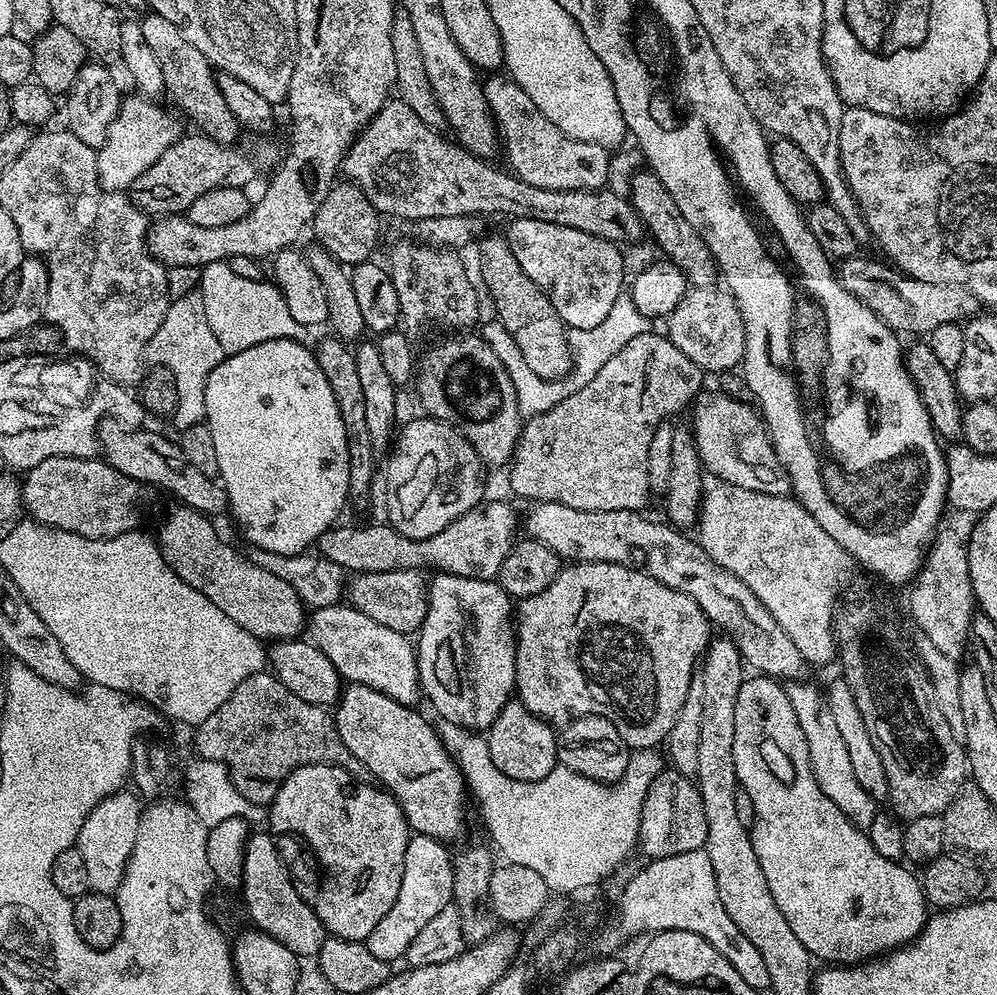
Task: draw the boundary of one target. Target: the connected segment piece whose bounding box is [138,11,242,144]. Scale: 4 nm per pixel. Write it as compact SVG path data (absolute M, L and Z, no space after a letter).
M149 11L139 17L138 23L142 38L146 38L146 46L150 46L154 58L158 58L167 99L172 99L200 127L197 129L203 135L220 144L232 144L235 136L241 134L242 127L222 98L216 81L217 69L212 67L206 54L202 54L202 50L198 50L198 46L194 46L194 42L190 42L190 38L186 38L186 34L170 22L170 18L162 18L162 14Z

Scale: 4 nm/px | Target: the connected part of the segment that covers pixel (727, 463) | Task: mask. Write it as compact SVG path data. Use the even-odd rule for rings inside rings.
M701 391L691 405L690 427L696 440L703 471L709 477L725 484L742 486L742 490L758 490L776 496L776 490L784 490L784 482L776 482L776 451L768 437L763 419L751 403L743 404L724 392ZM709 472L709 473L708 473Z

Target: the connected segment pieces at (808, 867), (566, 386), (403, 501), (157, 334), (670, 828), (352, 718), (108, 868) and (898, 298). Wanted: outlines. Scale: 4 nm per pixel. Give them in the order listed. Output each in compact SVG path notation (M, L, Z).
M756 674L753 677L753 680L752 677L745 679L743 686L738 690L738 702L734 706L734 770L739 787L750 798L750 802L754 802L756 819L750 825L752 845L754 854L758 854L758 866L762 866L762 874L766 874L766 886L770 886L770 894L774 894L774 902L778 902L778 910L782 910L786 922L790 922L790 930L794 930L798 942L802 942L802 946L806 946L808 953L817 961L824 960L820 962L831 962L836 966L851 966L911 945L924 929L930 915L930 905L924 898L923 883L918 879L917 873L915 876L911 872L913 871L911 867L903 868L900 860L891 860L878 854L878 850L874 850L874 846L868 840L867 831L853 826L850 818L846 818L846 814L842 814L842 810L838 810L838 806L834 806L834 802L830 802L826 794L822 794L812 773L806 734L802 734L802 726L798 726L798 714L794 714L794 706L790 706L785 685L763 674Z
M621 294L618 302L614 302L614 310L610 310L605 320L598 322L598 326L590 326L590 330L573 328L569 331L568 345L572 351L572 369L560 380L544 380L538 374L534 374L530 366L526 366L522 350L518 350L518 342L510 338L506 326L498 322L491 323L482 329L482 335L510 374L510 382L516 391L518 410L524 418L542 414L553 408L562 398L570 398L570 394L582 390L582 386L586 386L586 382L590 382L590 378L594 378L594 374L598 374L598 370L602 370L602 366L606 366L606 362L614 358L614 354L622 350L622 346L626 346L626 342L638 338L638 334L647 332L650 328L649 317L644 316L642 310L638 310L638 306L634 306L631 295Z
M418 418L403 425L395 433L391 456L392 461L382 472L386 478L386 502L392 527L406 538L430 538L485 499L480 455L457 428L444 420Z
M199 295L180 296L177 300L175 297L168 305L162 326L158 326L158 330L154 330L154 338L150 338L146 360L149 365L161 364L168 368L167 375L174 381L176 411L170 420L177 424L177 429L183 430L204 420L206 382L225 355L218 338L214 338L214 330L210 330L210 322L206 322Z
M675 770L660 772L654 782L650 782L650 790L644 799L642 814L640 815L640 835L638 837L639 847L644 847L645 857L659 858L661 856L672 856L675 852L685 851L686 846L692 846L697 841L703 842L706 838L706 814L704 807L700 804L700 794L693 777L683 776Z
M349 683L347 687L341 691L340 699L334 708L334 719L336 722L336 729L342 738L342 742L350 750L350 754L355 758L357 765L362 769L365 768L372 777L375 778L383 787L392 795L398 802L400 809L404 811L404 817L408 823L409 829L417 836L429 836L435 840L442 840L445 842L453 842L464 832L464 796L466 800L466 785L464 783L464 776L460 773L460 768L456 765L456 761L452 759L452 755L444 749L444 744L440 741L440 735L436 733L433 721L427 720L420 712L415 712L415 707L403 704L402 702L394 702L394 698L390 698L386 694L382 694L378 690L374 690L370 686L362 686L361 684Z
M118 791L100 802L83 823L76 847L84 857L91 891L111 895L121 883L139 830L142 806L137 801L131 791Z
M857 254L839 261L838 275L842 286L850 290L850 294L854 294L870 310L874 310L874 314L878 314L878 318L882 318L882 322L886 322L886 326L890 326L897 334L927 334L943 324L960 324L981 311L980 300L969 288L963 288L960 284L935 284L914 280L895 267L884 264L878 260L867 260L863 254Z

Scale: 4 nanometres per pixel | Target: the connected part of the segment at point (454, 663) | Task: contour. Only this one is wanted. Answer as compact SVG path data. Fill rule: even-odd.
M441 572L433 576L427 585L427 614L416 638L421 689L441 719L482 732L493 724L515 689L516 638L512 599L497 581Z

